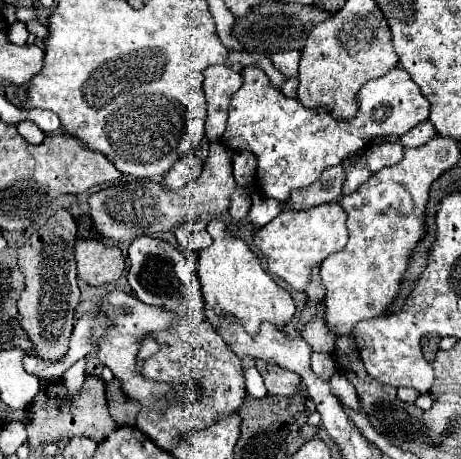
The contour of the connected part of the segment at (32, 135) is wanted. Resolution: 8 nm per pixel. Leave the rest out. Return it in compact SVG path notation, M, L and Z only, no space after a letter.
M29 120L19 122L19 124L17 124L17 130L19 130L19 134L21 134L27 142L31 142L31 144L39 144L39 142L45 140L45 134L43 134L33 122L29 122Z

